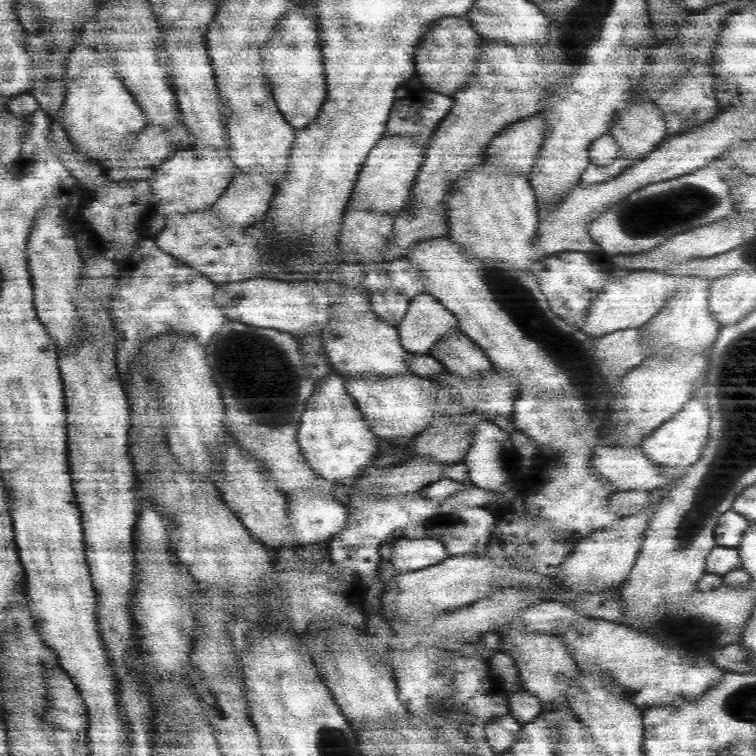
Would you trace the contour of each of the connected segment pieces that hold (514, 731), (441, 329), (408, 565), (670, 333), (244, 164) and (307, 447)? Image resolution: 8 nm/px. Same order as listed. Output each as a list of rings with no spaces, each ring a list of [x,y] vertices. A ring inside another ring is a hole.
[[[506,713],[485,725],[485,736],[498,753],[506,752],[516,741],[522,723]]]
[[[424,292],[411,299],[404,318],[396,327],[399,341],[407,351],[426,355],[446,331],[458,328],[458,321],[435,296]]]
[[[402,538],[394,542],[392,550],[390,562],[398,572],[431,567],[450,557],[444,544],[434,538]]]
[[[701,277],[696,278],[696,280],[688,278],[682,292],[678,296],[672,296],[666,302],[666,308],[662,308],[645,325],[639,327],[642,330],[642,344],[648,348],[648,352],[664,352],[670,346],[680,346],[682,350],[692,352],[692,354],[708,354],[708,350],[714,345],[722,327],[719,322],[710,318],[708,310],[711,282],[712,280]],[[692,308],[694,308],[693,320]],[[682,340],[684,340],[684,344],[682,344]]]
[[[266,75],[250,84],[240,86],[236,94],[222,96],[220,88],[217,94],[218,109],[222,114],[221,126],[224,127],[223,136],[228,149],[230,148],[229,156],[234,158],[236,167],[240,166],[244,172],[250,172],[250,168],[254,168],[270,172],[270,176],[272,174],[282,176],[284,170],[288,168],[288,154],[290,154],[297,128],[288,124],[276,106],[271,88],[266,82]]]
[[[332,376],[328,382],[310,396],[297,432],[297,441],[310,468],[326,480],[337,482],[343,478],[355,478],[366,466],[374,464],[378,438],[370,430],[370,422],[358,408],[356,401],[345,389],[345,377]]]

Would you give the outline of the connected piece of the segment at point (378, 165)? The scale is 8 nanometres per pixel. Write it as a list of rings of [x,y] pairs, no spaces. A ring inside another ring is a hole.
[[[384,138],[368,154],[351,192],[348,211],[370,211],[378,214],[403,213],[413,194],[418,171],[425,160],[425,150],[408,138]]]

